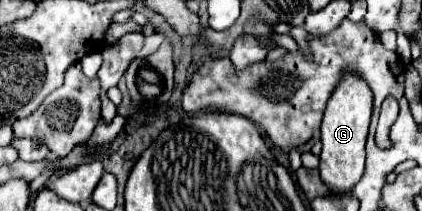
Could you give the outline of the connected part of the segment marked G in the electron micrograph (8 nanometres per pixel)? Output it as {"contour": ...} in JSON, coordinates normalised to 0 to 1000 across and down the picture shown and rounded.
{"contour":[[[818,346],[789,422],[761,583],[761,848],[784,886],[784,915],[822,915],[855,848],[865,801],[865,659],[884,536],[884,441],[846,346]]]}

